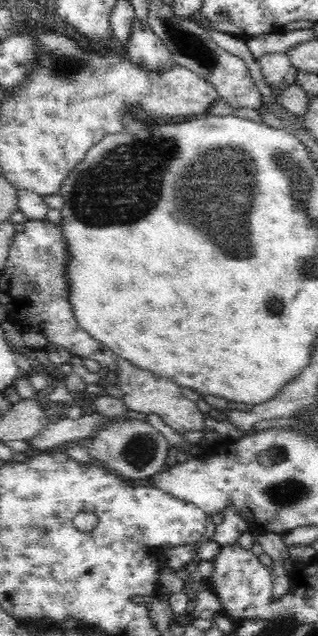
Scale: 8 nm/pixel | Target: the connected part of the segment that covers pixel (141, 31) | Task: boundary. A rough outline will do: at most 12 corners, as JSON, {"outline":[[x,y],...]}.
{"outline":[[134,18],[125,48],[149,73],[171,71],[177,62],[167,46]]}

